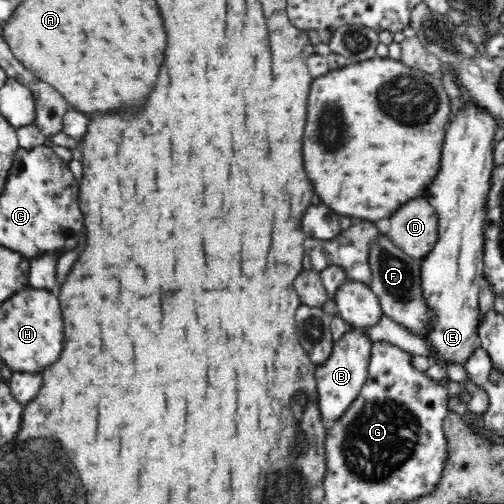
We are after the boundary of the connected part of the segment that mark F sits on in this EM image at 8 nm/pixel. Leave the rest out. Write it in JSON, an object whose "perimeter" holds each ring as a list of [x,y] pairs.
{"perimeter":[[[378,232],[376,238],[368,244],[369,269],[371,291],[378,297],[383,314],[397,320],[404,328],[415,335],[426,328],[426,322],[434,318],[434,313],[428,311],[422,297],[422,285],[420,285],[420,265],[422,260],[406,255],[398,248],[389,236]]]}

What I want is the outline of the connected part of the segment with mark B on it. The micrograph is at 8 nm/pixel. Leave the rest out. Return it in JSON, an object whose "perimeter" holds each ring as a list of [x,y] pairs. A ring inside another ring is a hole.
{"perimeter":[[[350,327],[348,332],[335,341],[329,359],[315,370],[317,382],[318,406],[321,418],[338,420],[361,392],[368,378],[369,360],[373,340],[365,333],[367,327]]]}

